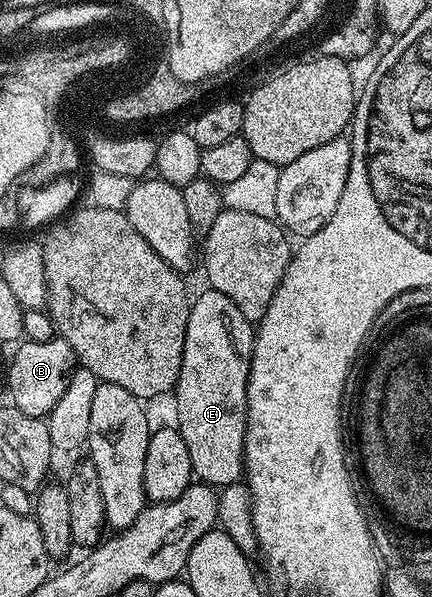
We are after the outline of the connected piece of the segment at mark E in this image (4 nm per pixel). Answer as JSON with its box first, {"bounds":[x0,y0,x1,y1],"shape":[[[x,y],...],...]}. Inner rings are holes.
{"bounds":[174,287,256,487],"shape":[[[208,287],[205,293],[191,298],[186,319],[186,343],[182,347],[182,367],[178,371],[174,398],[176,397],[175,428],[179,429],[186,451],[190,455],[190,467],[197,482],[223,487],[241,480],[244,473],[244,432],[248,422],[249,353],[256,341],[253,322],[238,311],[238,307],[222,291]]]}

